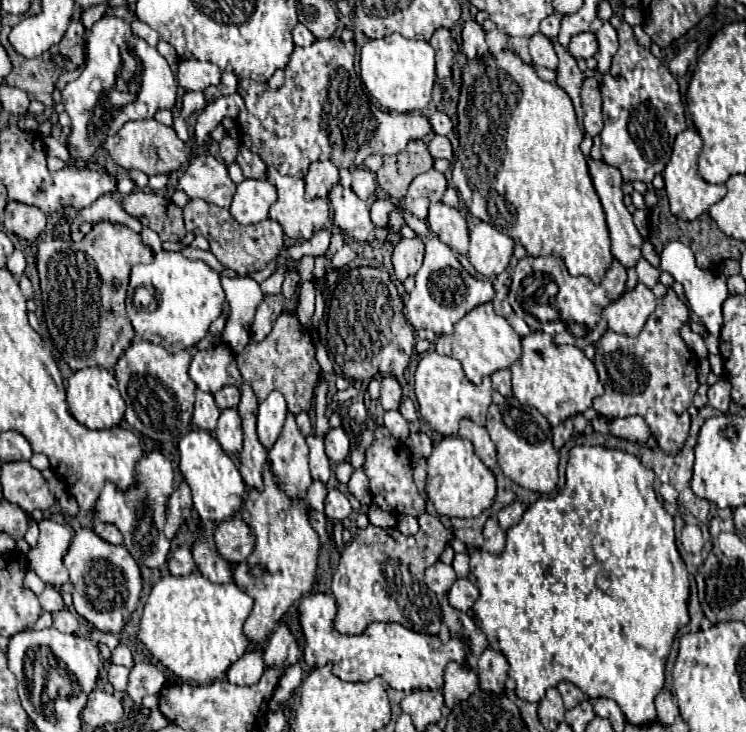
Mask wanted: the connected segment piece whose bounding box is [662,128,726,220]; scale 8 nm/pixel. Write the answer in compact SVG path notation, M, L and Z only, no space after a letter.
M688 128L676 136L672 158L666 164L664 170L664 182L666 182L666 192L670 200L670 210L674 216L682 220L696 220L700 214L704 214L712 204L724 198L726 186L724 184L708 184L700 174L698 174L698 154L702 150L702 138L696 130Z

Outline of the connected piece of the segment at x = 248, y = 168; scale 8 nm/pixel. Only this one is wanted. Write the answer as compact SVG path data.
M240 144L236 162L240 165L246 178L265 179L267 166L260 157L250 152L244 144Z

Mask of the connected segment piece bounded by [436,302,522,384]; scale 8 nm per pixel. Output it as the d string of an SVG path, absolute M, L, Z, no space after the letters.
M486 302L484 306L478 306L476 310L472 310L472 314L466 314L460 322L456 322L452 334L440 336L436 342L436 352L460 360L468 380L480 384L484 376L490 376L492 372L502 368L510 368L512 362L520 358L522 348L520 348L520 336L514 332L508 320L498 316L492 304Z

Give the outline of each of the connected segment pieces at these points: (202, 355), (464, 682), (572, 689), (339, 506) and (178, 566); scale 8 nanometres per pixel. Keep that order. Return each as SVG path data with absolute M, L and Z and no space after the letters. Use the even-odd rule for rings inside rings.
M218 342L218 346L196 352L190 364L190 378L204 392L218 392L226 384L240 386L240 372L236 368L236 360L232 350Z
M450 662L444 670L444 686L442 694L446 700L446 706L452 708L456 702L468 698L478 688L478 674L458 662Z
M560 682L558 690L560 690L562 698L564 698L564 706L566 706L566 710L570 710L570 708L578 706L582 700L586 700L584 692L582 692L580 688L576 688L574 684L570 684L570 682Z
M338 488L328 490L328 498L326 498L326 516L330 516L332 520L346 520L352 512L352 506L346 498L346 494L342 494Z
M180 546L170 554L168 570L172 576L188 576L196 570L196 564L192 560L192 552L188 546Z

